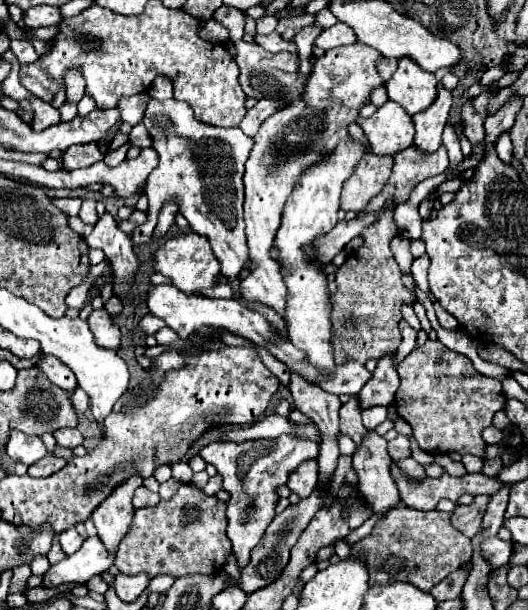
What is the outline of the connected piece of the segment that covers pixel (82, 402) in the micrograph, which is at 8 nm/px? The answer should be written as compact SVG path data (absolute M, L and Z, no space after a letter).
M77 388L77 390L71 394L71 402L73 402L73 406L75 406L77 412L85 412L85 410L89 408L89 396L87 396L81 388Z

